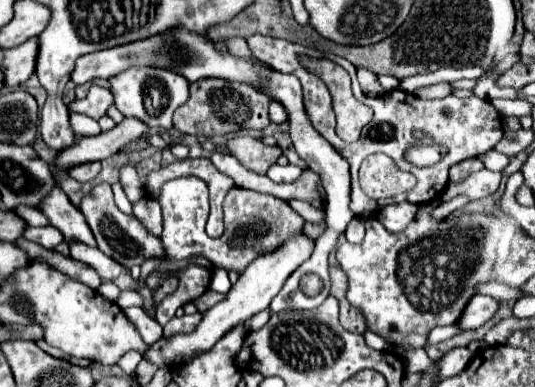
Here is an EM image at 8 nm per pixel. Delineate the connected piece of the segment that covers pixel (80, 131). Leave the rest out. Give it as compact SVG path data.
M69 113L71 115L71 127L77 135L81 137L91 137L91 135L99 135L101 127L97 121L89 119L87 115L79 115L79 113Z

